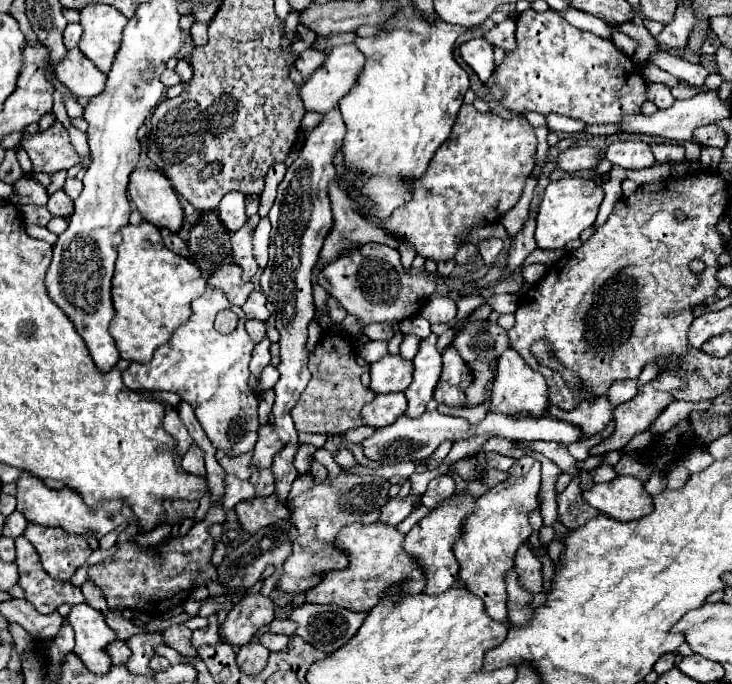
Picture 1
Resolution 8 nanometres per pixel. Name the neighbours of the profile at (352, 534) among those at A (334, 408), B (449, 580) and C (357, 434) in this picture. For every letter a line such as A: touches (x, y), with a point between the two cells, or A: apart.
A: apart
B: touches (409, 555)
C: apart

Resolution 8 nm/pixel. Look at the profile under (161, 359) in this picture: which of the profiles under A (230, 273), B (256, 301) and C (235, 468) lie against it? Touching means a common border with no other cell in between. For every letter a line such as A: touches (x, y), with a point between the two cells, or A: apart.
A: touches (225, 296)
B: touches (243, 313)
C: touches (238, 455)

